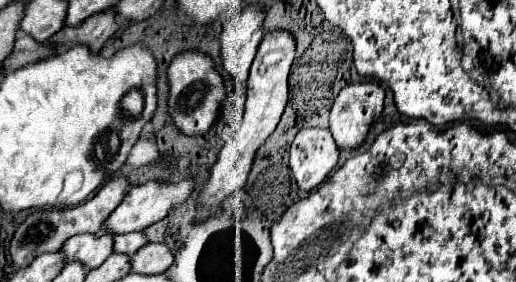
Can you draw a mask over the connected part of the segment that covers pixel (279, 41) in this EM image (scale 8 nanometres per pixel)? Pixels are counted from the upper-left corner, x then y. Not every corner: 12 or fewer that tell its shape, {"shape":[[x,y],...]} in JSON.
{"shape":[[262,37],[242,127],[198,195],[206,209],[244,187],[288,103],[296,43]]}

